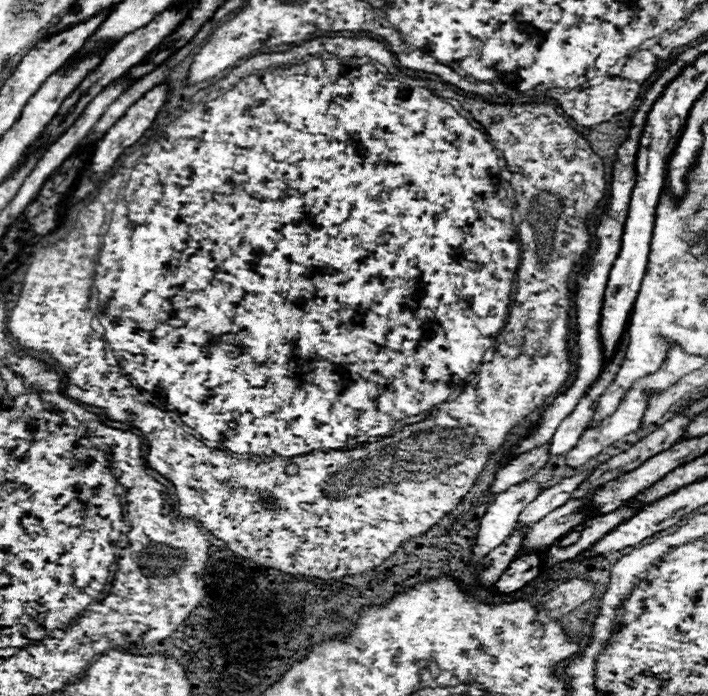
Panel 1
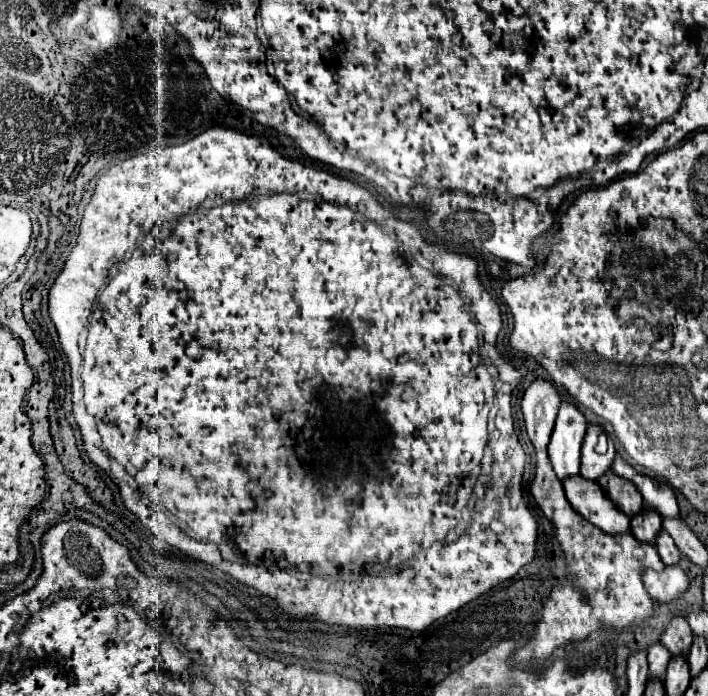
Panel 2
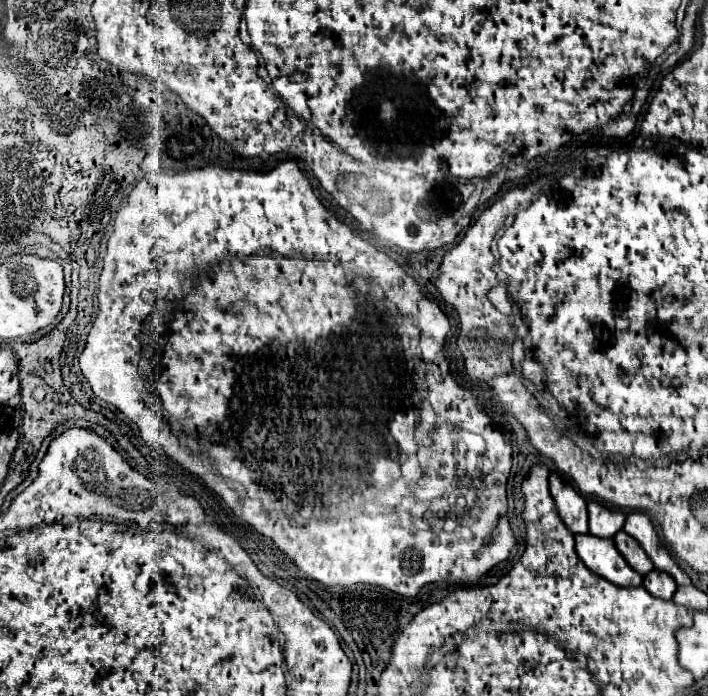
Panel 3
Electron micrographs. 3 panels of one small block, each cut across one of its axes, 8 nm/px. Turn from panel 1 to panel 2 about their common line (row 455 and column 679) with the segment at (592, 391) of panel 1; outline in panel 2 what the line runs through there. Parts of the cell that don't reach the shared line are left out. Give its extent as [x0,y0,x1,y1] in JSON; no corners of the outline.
[656,530,680,566]

